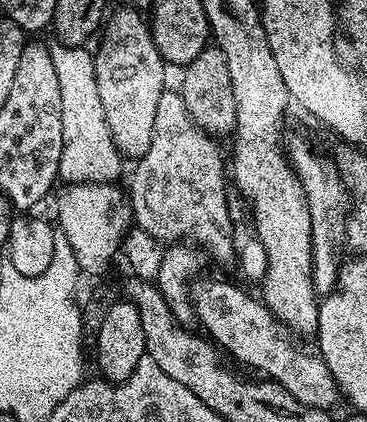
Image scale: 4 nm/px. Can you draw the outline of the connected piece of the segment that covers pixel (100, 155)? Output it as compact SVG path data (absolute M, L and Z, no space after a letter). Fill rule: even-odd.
M82 46L50 47L53 68L57 70L57 84L61 86L61 124L63 151L59 178L67 184L111 184L123 170L124 159L113 144L101 96L97 96L95 59L90 49Z

